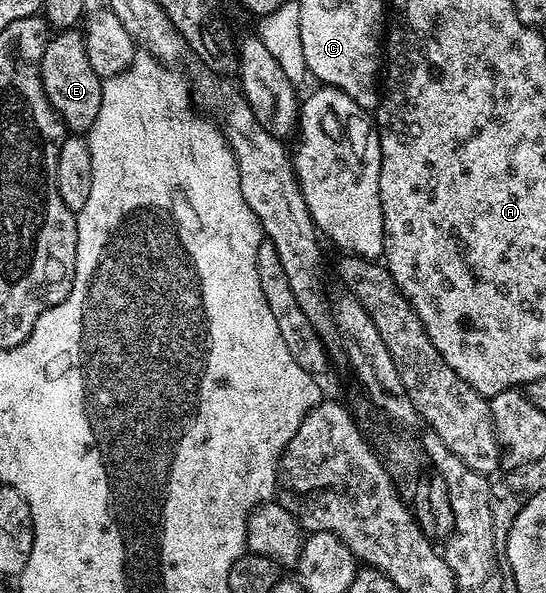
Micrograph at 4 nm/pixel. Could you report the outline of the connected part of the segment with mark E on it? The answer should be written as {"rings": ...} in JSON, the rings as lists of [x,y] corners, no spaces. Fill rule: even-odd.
{"rings":[[[80,29],[62,30],[50,37],[41,61],[41,79],[47,100],[53,106],[53,111],[61,117],[66,131],[88,135],[89,129],[95,124],[95,116],[99,116],[103,79],[97,75],[95,68],[91,68],[85,35]]]}

